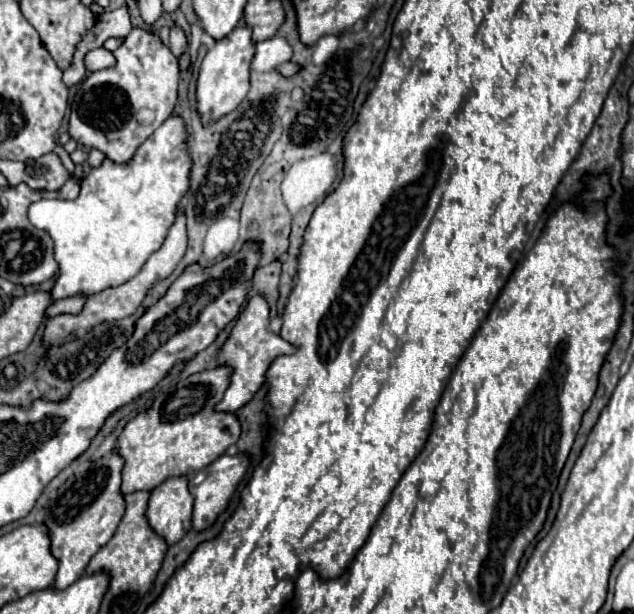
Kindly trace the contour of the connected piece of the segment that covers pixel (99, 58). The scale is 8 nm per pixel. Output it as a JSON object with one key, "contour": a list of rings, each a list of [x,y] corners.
{"contour":[[[96,48],[96,50],[92,50],[92,52],[86,54],[86,60],[84,62],[86,62],[86,68],[90,72],[96,72],[96,70],[104,70],[104,68],[112,66],[116,62],[116,58],[106,48]]]}

